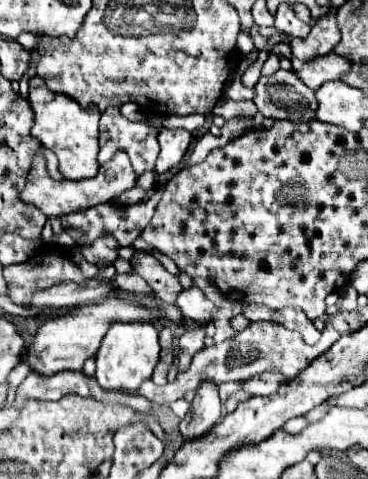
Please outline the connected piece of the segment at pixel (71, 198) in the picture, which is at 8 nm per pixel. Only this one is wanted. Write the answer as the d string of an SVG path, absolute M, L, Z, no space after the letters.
M39 152L33 160L33 168L27 176L27 186L21 192L21 198L29 204L35 204L45 216L61 216L61 214L71 214L71 212L79 212L79 210L87 210L91 206L97 204L107 204L113 202L115 196L123 194L129 188L135 188L137 184L137 174L129 162L129 156L123 152L117 152L109 162L105 162L99 170L99 174L95 178L87 178L87 180L53 180L47 172L47 162L43 152Z

